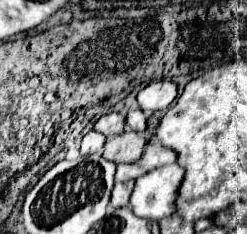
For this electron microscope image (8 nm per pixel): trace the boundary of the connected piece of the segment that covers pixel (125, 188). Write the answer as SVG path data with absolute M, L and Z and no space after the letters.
M128 180L128 182L116 182L116 184L114 184L114 190L112 190L112 206L116 206L116 208L128 206L132 188L134 188L134 180Z

